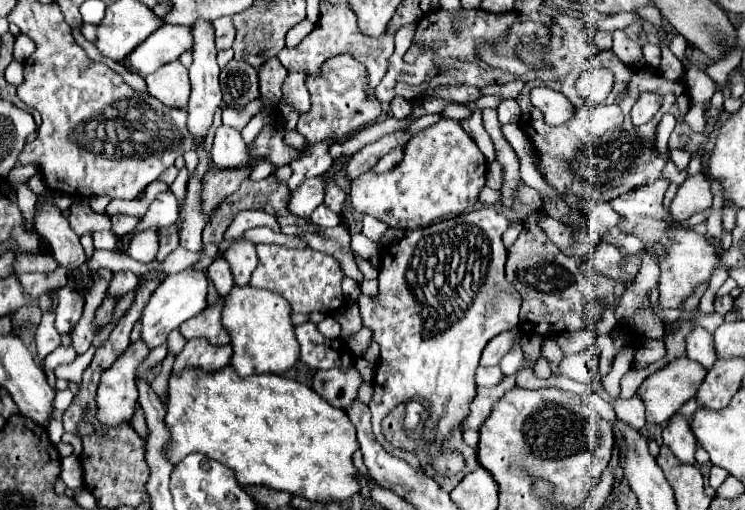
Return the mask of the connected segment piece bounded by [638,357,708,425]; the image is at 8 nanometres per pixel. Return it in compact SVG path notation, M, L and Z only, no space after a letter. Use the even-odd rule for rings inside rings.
M680 357L680 359L674 359L672 363L668 363L666 367L662 367L660 371L652 373L638 389L638 395L644 399L646 403L646 421L648 423L664 423L666 419L670 419L686 401L694 399L700 385L704 383L704 377L706 377L706 369L698 363L698 361L692 361L688 357Z

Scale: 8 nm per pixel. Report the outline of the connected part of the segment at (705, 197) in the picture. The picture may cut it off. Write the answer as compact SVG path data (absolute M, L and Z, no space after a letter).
M696 173L694 177L688 177L674 197L670 211L676 215L676 219L688 219L694 213L708 211L712 207L712 193L708 179L702 173Z

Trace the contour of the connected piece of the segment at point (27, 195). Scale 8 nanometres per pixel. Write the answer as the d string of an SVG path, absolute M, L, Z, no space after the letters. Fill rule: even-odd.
M26 183L14 187L17 196L17 204L22 212L25 227L28 233L35 234L36 230L33 224L34 206L38 200L36 196L27 186Z

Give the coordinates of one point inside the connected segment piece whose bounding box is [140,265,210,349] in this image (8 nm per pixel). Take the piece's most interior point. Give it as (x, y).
(180, 296)

